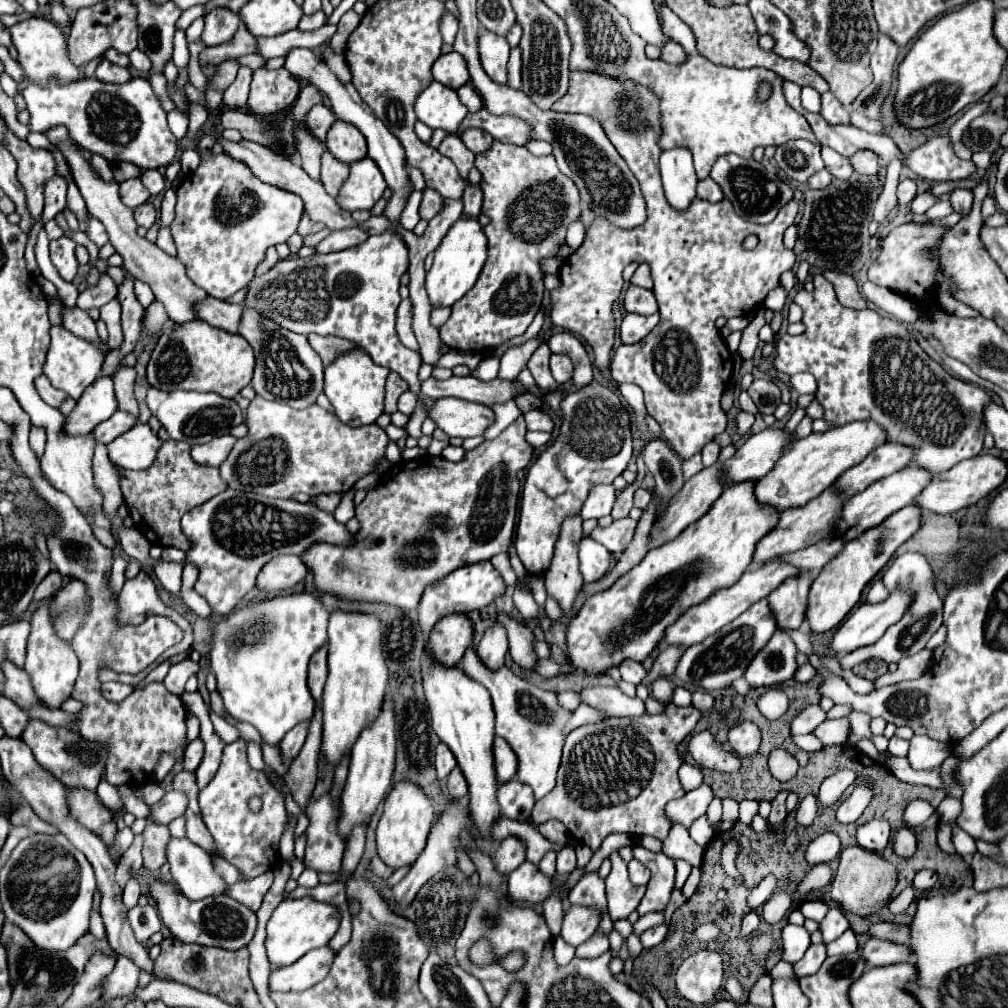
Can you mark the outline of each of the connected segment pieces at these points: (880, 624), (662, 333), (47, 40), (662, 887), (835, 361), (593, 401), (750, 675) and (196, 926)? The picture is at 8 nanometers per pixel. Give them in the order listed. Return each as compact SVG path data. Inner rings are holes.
M894 590L884 602L860 604L832 634L828 648L836 656L874 644L890 624L896 624L910 604L908 590Z
M572 72L570 74L570 88L558 104L552 108L554 112L580 112L588 114L594 120L602 124L606 130L610 142L618 150L618 154L624 158L628 168L634 172L636 180L640 182L648 218L642 226L624 230L614 224L608 224L606 218L598 216L586 230L586 238L582 246L562 264L560 268L560 286L550 292L550 320L554 326L566 328L572 334L582 336L594 354L594 364L598 370L606 370L610 366L612 380L616 384L632 382L644 390L644 402L648 414L662 426L662 434L666 442L672 446L674 452L682 460L692 458L698 454L708 442L714 440L716 434L726 430L726 414L720 408L720 398L726 390L726 384L732 376L734 368L734 356L728 350L726 342L720 336L720 330L716 328L716 318L732 318L732 316L748 316L756 306L760 308L766 294L774 290L780 284L780 276L786 270L792 270L796 264L794 250L788 250L782 242L784 230L794 224L794 218L798 214L798 202L790 200L790 204L782 206L778 216L770 224L748 224L742 220L730 200L720 200L716 204L710 204L706 200L694 198L690 208L686 212L678 212L676 208L670 208L664 190L662 180L658 172L658 136L660 136L660 116L658 116L658 98L644 86L638 86L634 82L616 82L600 74L592 72ZM756 234L758 246L754 250L746 250L742 246L744 238ZM630 262L636 264L648 264L652 270L654 280L654 294L660 306L660 324L646 340L640 340L638 344L622 344L614 358L610 358L610 348L614 346L616 327L612 316L612 304L619 299L624 283L622 283L622 270Z
M30 18L24 22L18 22L10 28L12 42L18 50L18 62L24 68L26 76L38 84L44 84L50 76L58 76L64 82L78 80L82 74L80 70L68 60L68 48L66 48L66 36L56 28L54 22L44 20L44 18Z
M634 846L634 858L640 860L652 872L648 890L638 906L638 914L644 916L650 912L664 912L674 892L674 880L676 880L674 860L662 854L654 854L642 846Z
M816 274L812 282L814 292L800 290L794 296L794 302L802 306L802 324L806 330L800 336L780 338L774 358L776 370L788 376L796 372L810 372L818 382L818 402L824 406L824 418L830 424L840 426L854 420L872 418L888 432L890 442L916 448L914 462L932 472L950 470L954 464L970 456L978 456L982 450L982 414L978 406L984 406L990 396L980 386L950 376L918 346L906 326L894 320L884 320L872 308L844 308L836 298L834 286L824 280L822 274Z
M592 382L568 394L562 400L562 412L564 420L558 438L534 460L522 486L516 550L526 572L538 578L550 568L562 520L578 516L590 488L594 484L612 484L632 458L630 416L616 390Z
M780 628L774 632L766 648L750 660L744 680L750 686L776 686L786 680L792 680L796 672L796 646L790 640L788 632L782 632Z
M148 878L150 892L158 902L158 912L162 916L162 922L168 926L172 936L176 936L182 942L194 942L202 946L218 946L226 950L238 950L248 946L256 932L256 912L252 912L248 906L228 898L228 896L208 896L204 900L188 900L180 892L176 892L170 884L158 882L154 878Z

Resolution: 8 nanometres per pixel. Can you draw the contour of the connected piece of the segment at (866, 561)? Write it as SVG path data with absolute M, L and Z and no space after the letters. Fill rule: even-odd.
M910 504L888 516L882 524L868 528L866 532L862 532L862 536L844 544L842 554L834 556L834 560L830 560L830 564L822 568L810 588L806 618L812 632L828 632L846 618L846 614L860 600L862 588L886 566L886 562L894 556L896 548L900 548L920 530L920 516L922 508L918 508L918 504Z

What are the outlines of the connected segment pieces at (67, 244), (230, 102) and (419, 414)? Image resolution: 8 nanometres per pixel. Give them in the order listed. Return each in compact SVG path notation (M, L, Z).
M62 236L58 240L50 240L50 258L52 258L54 266L58 268L60 276L68 282L74 280L76 270L78 270L74 248L76 248L76 244L66 236Z
M240 67L236 79L223 94L223 104L232 108L244 106L248 100L250 80L252 80L252 70L248 67Z
M419 397L417 401L417 406L414 412L409 417L409 421L406 425L406 430L410 437L420 439L423 436L421 432L421 426L424 420L426 419L426 415L423 410L423 402Z

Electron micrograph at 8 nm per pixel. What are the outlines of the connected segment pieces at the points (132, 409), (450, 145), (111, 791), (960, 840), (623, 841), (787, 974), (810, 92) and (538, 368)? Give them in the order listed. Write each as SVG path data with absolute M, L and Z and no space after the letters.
M120 364L118 372L114 372L112 376L114 380L114 390L116 390L116 398L118 398L118 408L126 410L134 416L138 416L138 404L134 398L134 384L136 384L136 368L134 366L126 366Z
M448 134L442 140L442 144L438 146L438 152L448 156L456 164L462 180L468 180L468 172L470 172L470 168L474 168L474 154L464 146L461 138L456 135Z
M102 776L96 794L100 796L100 800L102 800L108 808L112 808L112 810L120 810L120 808L122 808L120 794L118 794L118 790L116 790L108 780L106 780L106 776Z
M954 826L954 830L952 830L952 842L960 856L968 856L968 854L976 852L976 842L966 832L962 832L958 826Z
M625 833L610 834L604 839L600 848L594 853L586 867L584 867L583 873L596 872L602 862L608 858L614 850L632 845L634 845L634 837L632 838L632 836Z
M780 960L772 970L770 970L770 976L772 978L796 978L796 974L794 974L794 970L792 970L792 966L790 964L786 964L784 960Z
M802 88L802 106L808 112L818 114L820 112L820 104L822 104L822 98L814 88Z
M540 344L538 350L534 352L534 356L528 360L528 370L532 372L536 384L546 390L548 394L558 392L558 384L556 380L550 376L550 368L548 368L548 358L550 358L550 350L546 344Z

